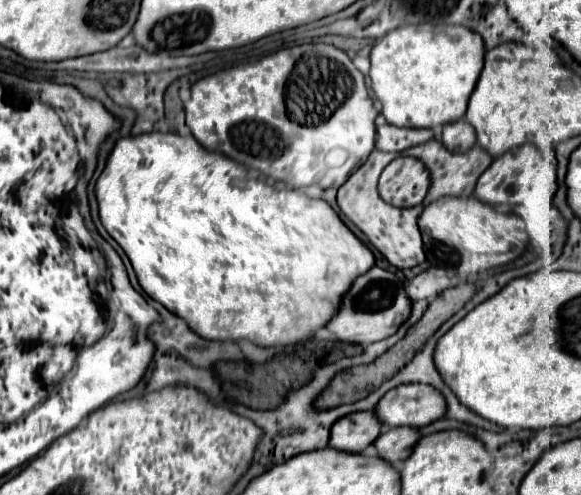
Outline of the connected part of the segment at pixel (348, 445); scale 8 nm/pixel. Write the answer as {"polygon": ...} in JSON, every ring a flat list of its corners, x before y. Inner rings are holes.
{"polygon":[[361,411,341,417,331,427,329,447,347,453,361,453,369,447,381,433,381,423,375,419,373,411]]}

